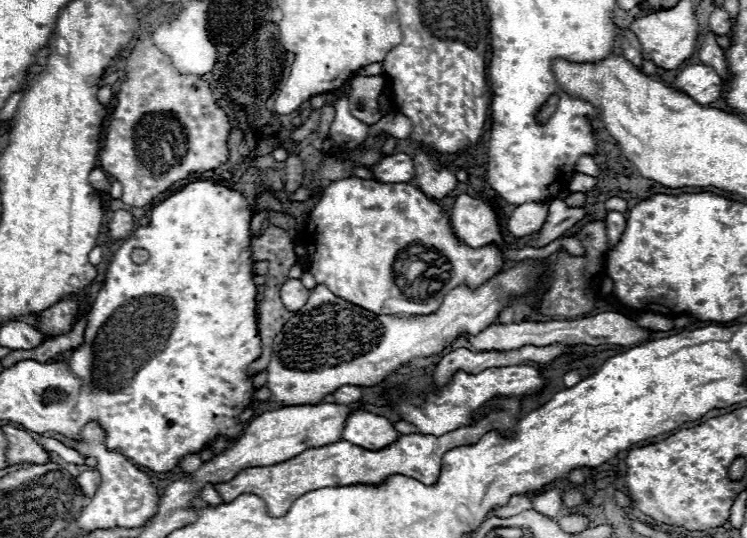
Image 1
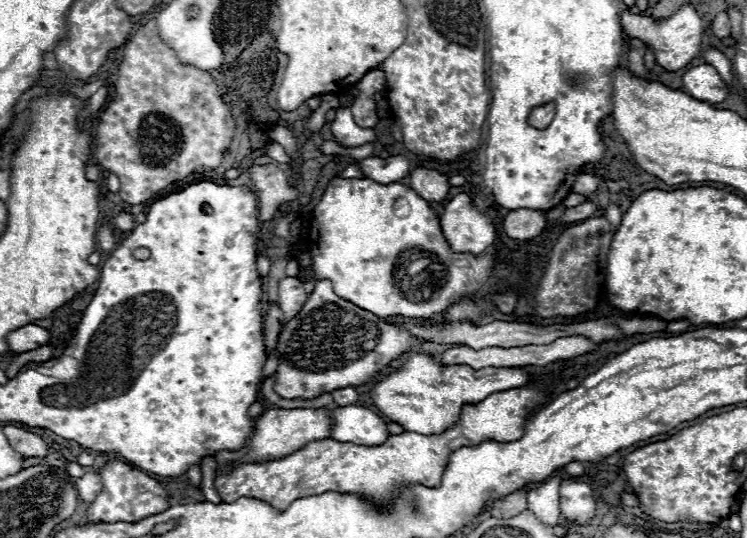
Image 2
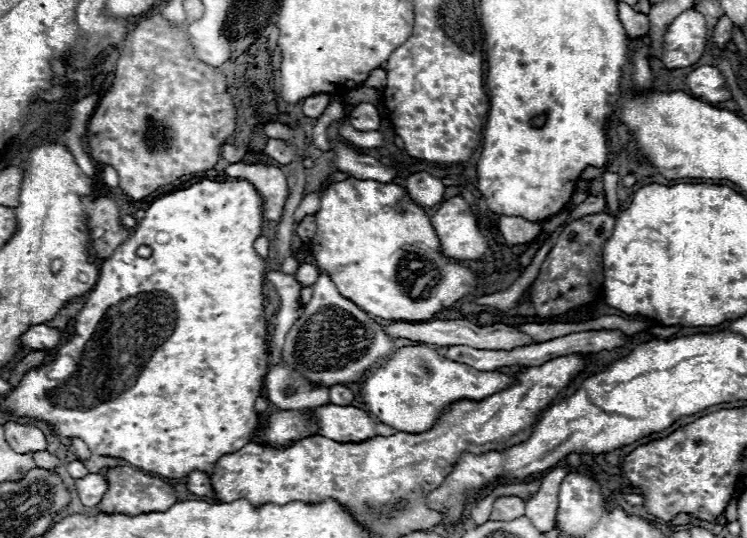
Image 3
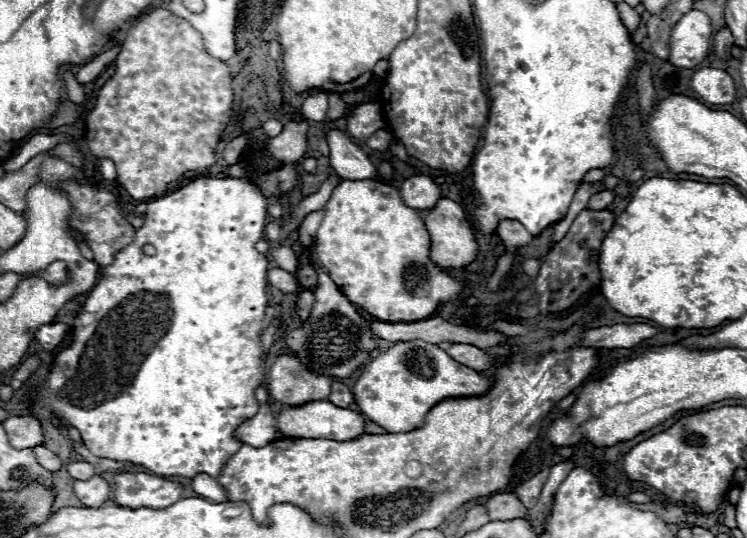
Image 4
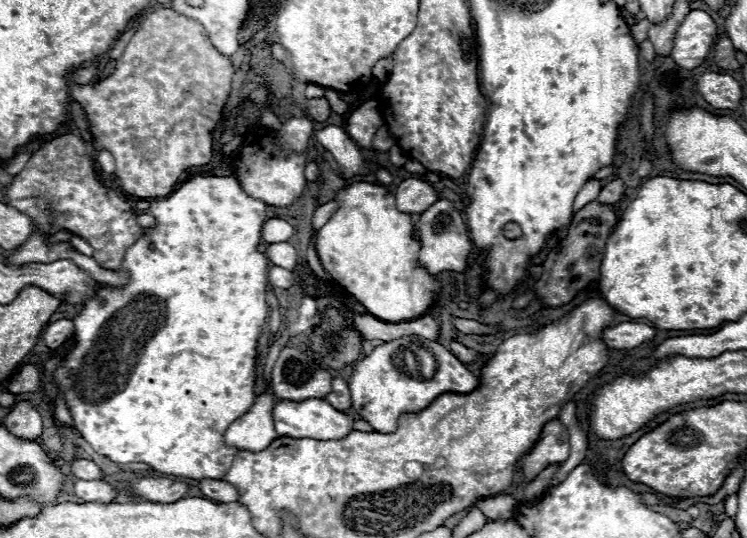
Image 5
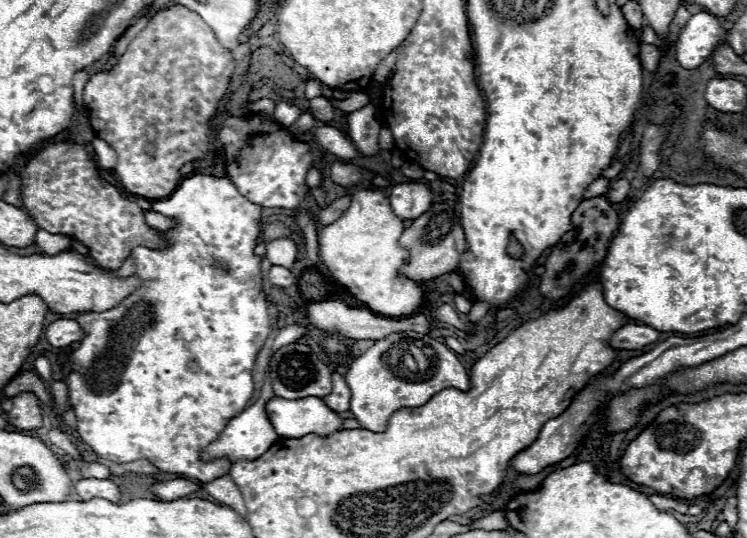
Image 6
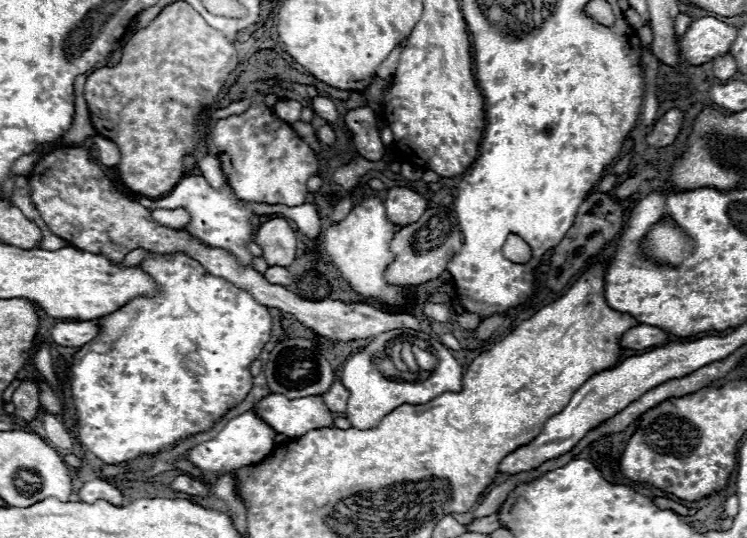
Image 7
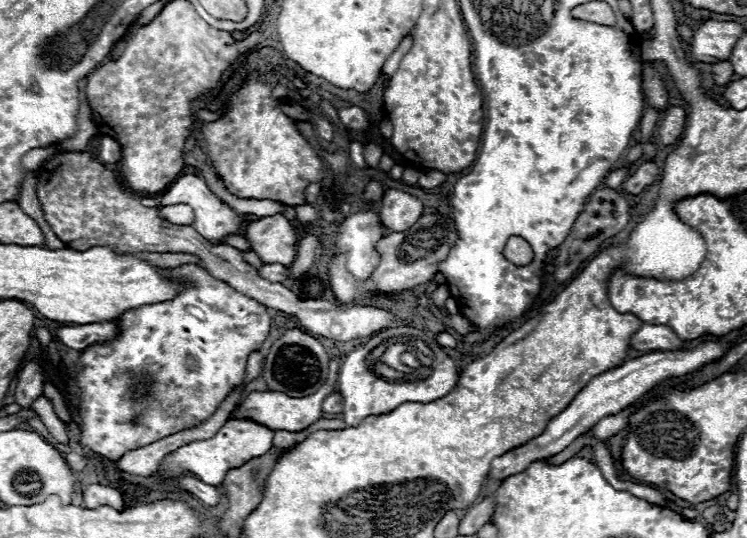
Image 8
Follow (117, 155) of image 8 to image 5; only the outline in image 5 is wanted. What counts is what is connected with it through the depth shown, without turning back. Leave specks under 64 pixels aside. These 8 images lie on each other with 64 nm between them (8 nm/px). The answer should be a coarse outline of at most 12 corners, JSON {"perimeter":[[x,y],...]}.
{"perimeter":[[100,150],[96,162],[106,174],[112,174],[114,158],[108,150]]}

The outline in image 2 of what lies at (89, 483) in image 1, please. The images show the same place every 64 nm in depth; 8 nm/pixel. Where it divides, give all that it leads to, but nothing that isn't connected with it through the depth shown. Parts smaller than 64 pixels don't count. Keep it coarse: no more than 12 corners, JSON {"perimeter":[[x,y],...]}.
{"perimeter":[[86,472],[74,480],[84,502],[94,502],[102,492],[102,478]]}

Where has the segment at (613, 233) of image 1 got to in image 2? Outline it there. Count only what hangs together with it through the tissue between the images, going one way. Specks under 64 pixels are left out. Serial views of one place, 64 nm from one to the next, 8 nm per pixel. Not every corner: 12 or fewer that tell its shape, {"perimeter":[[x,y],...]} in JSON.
{"perimeter":[[608,204],[604,216],[613,232],[618,229],[623,211],[615,204]]}

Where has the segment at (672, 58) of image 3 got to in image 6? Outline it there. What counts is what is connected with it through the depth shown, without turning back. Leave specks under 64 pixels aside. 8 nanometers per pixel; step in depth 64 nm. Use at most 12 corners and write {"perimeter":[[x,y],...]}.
{"perimeter":[[706,12],[682,28],[674,56],[698,68],[728,42],[728,30]]}

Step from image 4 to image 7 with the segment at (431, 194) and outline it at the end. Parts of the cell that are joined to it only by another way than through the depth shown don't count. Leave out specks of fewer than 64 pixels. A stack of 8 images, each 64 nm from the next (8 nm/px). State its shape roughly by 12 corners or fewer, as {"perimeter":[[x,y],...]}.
{"perimeter":[[390,188],[386,218],[400,228],[416,222],[428,202],[410,188]]}

